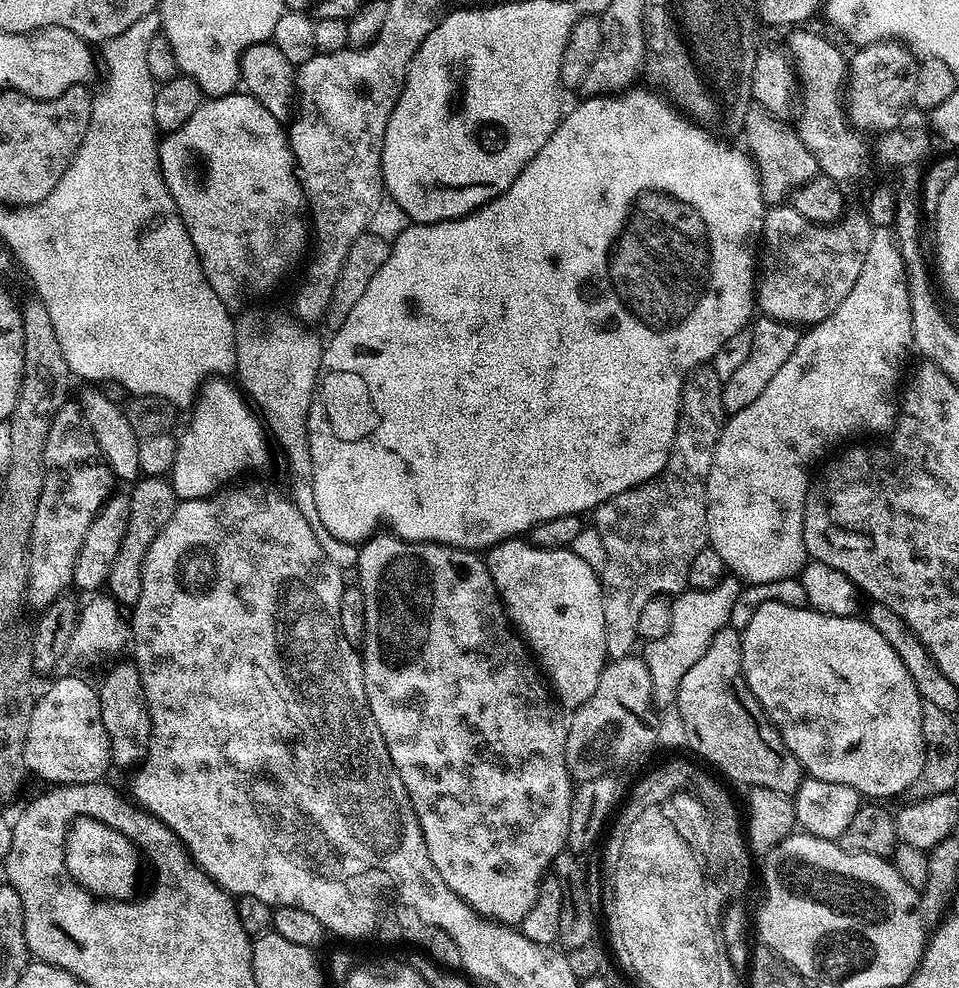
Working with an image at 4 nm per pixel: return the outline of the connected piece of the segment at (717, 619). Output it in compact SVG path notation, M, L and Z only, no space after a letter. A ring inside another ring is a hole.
M728 574L710 590L685 590L672 600L669 632L662 638L647 641L642 651L644 665L650 672L652 699L657 705L671 705L675 701L678 686L682 686L682 677L690 671L690 666L694 666L694 662L706 654L706 646L710 646L714 634L729 627L730 610L734 610L734 602L738 602L741 587L741 581Z

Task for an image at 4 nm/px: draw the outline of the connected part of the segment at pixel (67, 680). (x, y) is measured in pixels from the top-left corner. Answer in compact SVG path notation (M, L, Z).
M64 676L39 693L30 730L26 730L26 766L33 777L41 776L52 786L95 784L113 767L110 738L102 726L100 694L76 676Z

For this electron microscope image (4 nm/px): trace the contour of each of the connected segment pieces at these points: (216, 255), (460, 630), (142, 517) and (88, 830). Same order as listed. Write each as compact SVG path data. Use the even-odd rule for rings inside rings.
M240 90L231 92L229 96L215 97L214 104L216 104L216 120L203 120L203 118L191 120L186 122L186 126L167 133L160 140L160 169L162 178L178 206L178 214L190 234L190 242L194 242L194 250L206 274L206 282L210 282L214 294L222 298L222 302L229 310L237 310L236 308L246 307L251 300L262 299L267 294L268 288L274 287L295 266L295 260L304 252L304 243L307 240L309 243L310 224L306 219L306 201L296 167L296 159L292 156L292 148L288 144L288 133L282 121L274 118L274 114L270 114L270 110L262 106L262 102L258 102Z
M391 534L380 535L373 535L359 545L360 557L356 560L356 568L360 571L358 585L365 598L366 626L362 659L370 714L374 714L378 730L382 730L382 738L402 778L402 786L406 786L406 794L410 794L410 802L422 826L430 862L434 862L434 870L438 870L442 882L446 882L454 894L458 894L481 915L501 922L518 922L530 912L540 882L551 869L552 859L565 851L568 843L574 781L564 761L564 743L568 737L565 717L560 717L561 709L554 703L553 693L541 669L534 663L528 645L514 631L504 601L496 593L488 573L487 563L481 557L479 560L475 551L451 548L449 544L420 544L417 540L401 540Z
M144 476L137 479L131 488L130 526L126 526L126 534L122 537L122 550L118 550L118 558L114 558L114 570L110 570L110 578L106 585L107 591L126 606L135 605L139 598L142 590L142 566L146 562L146 554L154 538L158 538L166 522L170 522L178 503L171 479L163 476Z
M93 816L76 817L68 825L68 836L64 839L64 865L68 867L72 879L93 896L128 902L137 895L142 853L131 835L123 836L120 832L123 831L119 827L104 824Z

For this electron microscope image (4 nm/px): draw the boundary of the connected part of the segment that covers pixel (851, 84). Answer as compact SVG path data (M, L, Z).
M880 40L877 44L865 44L857 47L855 51L856 53L850 56L846 64L846 115L848 117L848 123L864 134L867 134L867 132L883 134L890 131L891 128L901 127L905 123L904 115L907 114L908 107L911 109L914 104L914 82L918 82L918 74L916 73L917 57L909 49L905 48L903 44L895 40Z

